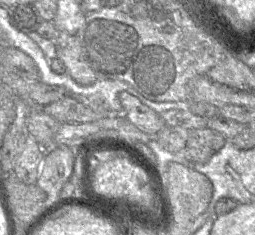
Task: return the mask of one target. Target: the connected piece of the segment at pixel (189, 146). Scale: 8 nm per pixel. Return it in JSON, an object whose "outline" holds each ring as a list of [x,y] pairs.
{"outline":[[[207,127],[189,130],[183,157],[190,164],[205,164],[225,142],[226,138],[222,134]]]}

